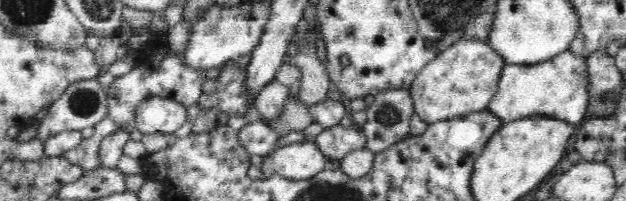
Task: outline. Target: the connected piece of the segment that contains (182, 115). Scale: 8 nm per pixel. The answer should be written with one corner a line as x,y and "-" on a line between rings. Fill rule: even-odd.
148,97
135,110
135,128
143,134
174,134
186,122
186,109
174,99

